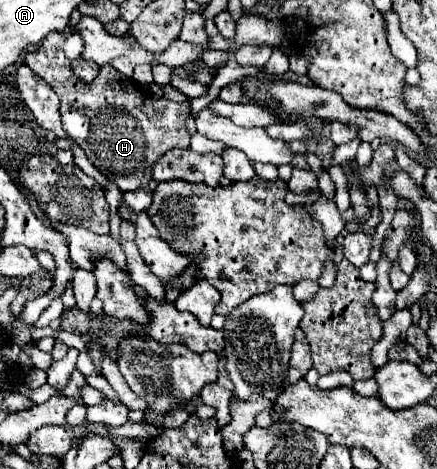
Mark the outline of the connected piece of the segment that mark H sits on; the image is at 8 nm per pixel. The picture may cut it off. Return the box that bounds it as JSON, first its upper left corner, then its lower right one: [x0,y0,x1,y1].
[26,32,190,192]

